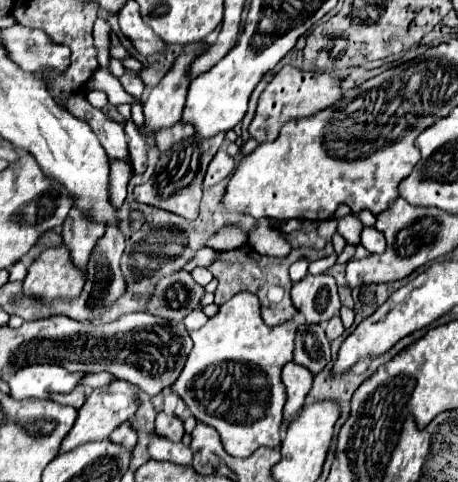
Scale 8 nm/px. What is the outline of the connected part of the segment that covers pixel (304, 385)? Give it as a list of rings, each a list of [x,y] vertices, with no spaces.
[[[288,363],[282,369],[282,381],[288,391],[288,401],[284,405],[284,423],[290,423],[296,419],[296,413],[304,407],[304,399],[312,389],[312,373],[296,363]]]

